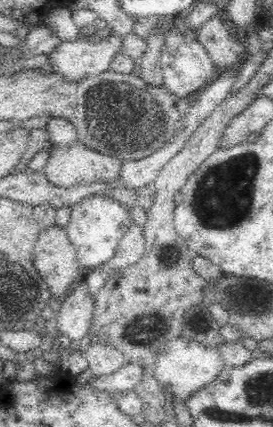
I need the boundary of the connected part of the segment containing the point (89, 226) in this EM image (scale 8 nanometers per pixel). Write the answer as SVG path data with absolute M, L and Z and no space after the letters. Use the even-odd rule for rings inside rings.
M108 194L92 195L71 205L70 220L65 229L70 242L76 247L80 267L93 270L114 257L116 247L132 223L128 207L108 197Z

